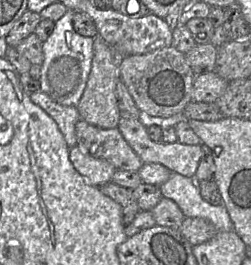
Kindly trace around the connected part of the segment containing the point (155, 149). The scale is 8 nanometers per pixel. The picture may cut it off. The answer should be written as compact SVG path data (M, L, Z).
M121 117L117 126L121 135L143 163L157 163L188 178L194 178L202 157L201 145L156 143L136 117Z

